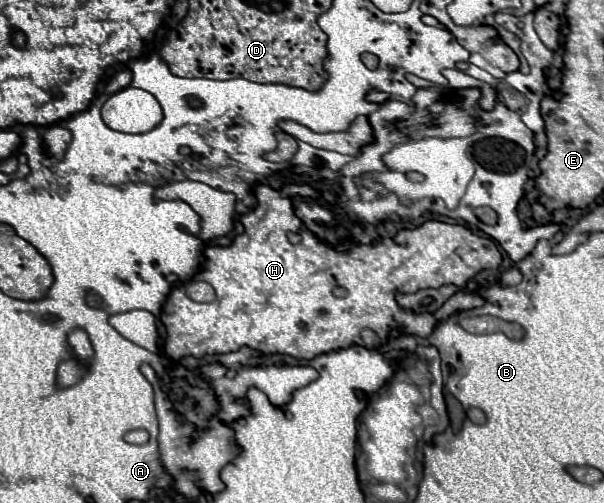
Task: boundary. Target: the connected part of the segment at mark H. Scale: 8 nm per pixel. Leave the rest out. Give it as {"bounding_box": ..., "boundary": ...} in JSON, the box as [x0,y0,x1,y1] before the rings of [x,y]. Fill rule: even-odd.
{"bounding_box":[162,184,502,360],"boundary":[[[258,184],[254,186],[256,194],[256,208],[240,218],[244,232],[236,236],[228,246],[208,244],[204,254],[208,262],[204,264],[204,270],[196,274],[196,280],[208,282],[216,290],[216,300],[208,304],[198,304],[190,298],[184,298],[180,294],[180,288],[174,288],[168,302],[162,310],[162,322],[166,326],[168,338],[164,344],[164,350],[172,358],[182,356],[196,356],[202,358],[206,354],[218,354],[218,352],[236,352],[242,346],[250,346],[254,350],[260,350],[264,354],[286,354],[292,358],[312,360],[318,354],[326,354],[338,348],[348,348],[352,344],[360,344],[360,330],[372,328],[382,340],[388,340],[398,334],[398,326],[406,325],[406,334],[428,338],[432,334],[432,326],[438,321],[445,320],[460,311],[477,308],[484,304],[485,300],[480,293],[471,295],[466,290],[468,280],[484,270],[484,268],[498,268],[502,264],[502,254],[496,246],[496,242],[484,242],[480,236],[476,236],[472,230],[468,230],[462,224],[448,224],[440,220],[428,220],[412,230],[402,228],[392,238],[380,238],[372,244],[352,244],[350,240],[342,240],[338,246],[328,246],[324,240],[314,236],[304,222],[294,214],[292,198],[310,198],[320,200],[322,194],[312,188],[310,184],[284,184],[280,190],[274,190],[272,186]],[[288,234],[300,234],[302,240],[298,244],[292,244],[288,240]],[[453,284],[461,288],[451,297],[450,304],[446,306],[446,314],[421,314],[421,319],[416,319],[413,314],[402,309],[396,304],[396,296],[404,292],[418,292],[424,288],[440,288],[440,286]],[[334,288],[344,288],[346,296],[334,296]]]}

